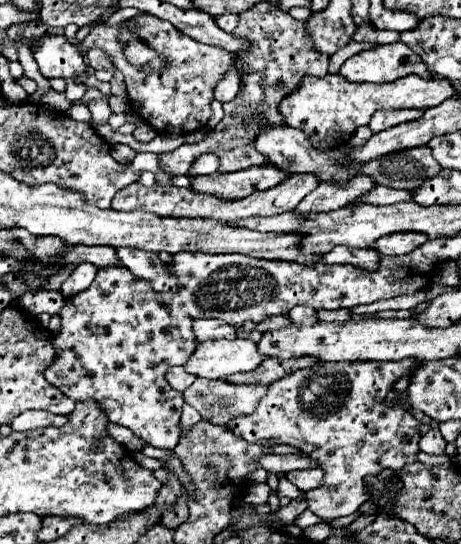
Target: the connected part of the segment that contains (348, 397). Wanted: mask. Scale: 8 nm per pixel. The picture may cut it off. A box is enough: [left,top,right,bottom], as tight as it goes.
[226,360,422,522]

